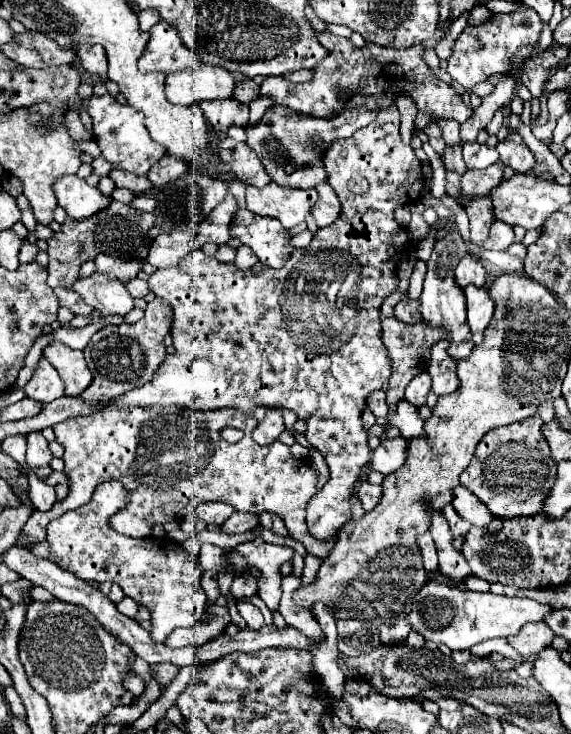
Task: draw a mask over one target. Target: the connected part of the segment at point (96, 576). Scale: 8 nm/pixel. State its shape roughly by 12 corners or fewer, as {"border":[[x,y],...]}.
{"border":[[122,485],[48,525],[54,561],[118,583],[150,611],[152,637],[206,609],[198,557],[170,539],[132,539],[108,517]]}

